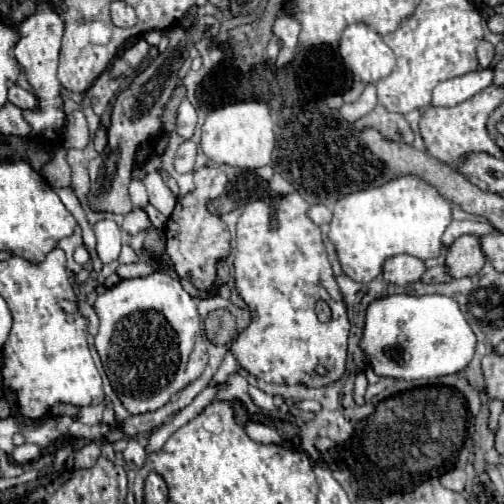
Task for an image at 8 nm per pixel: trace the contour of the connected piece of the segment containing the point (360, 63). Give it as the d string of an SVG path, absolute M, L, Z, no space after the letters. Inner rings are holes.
M353 24L343 32L339 54L355 83L377 82L395 68L395 52L365 24Z

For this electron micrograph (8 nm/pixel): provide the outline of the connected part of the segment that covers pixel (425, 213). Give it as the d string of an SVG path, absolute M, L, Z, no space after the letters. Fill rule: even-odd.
M401 176L379 188L365 188L337 200L329 240L337 248L343 272L355 282L371 282L381 274L385 258L409 254L419 260L443 252L441 236L451 224L453 204L437 194L433 186L417 176Z

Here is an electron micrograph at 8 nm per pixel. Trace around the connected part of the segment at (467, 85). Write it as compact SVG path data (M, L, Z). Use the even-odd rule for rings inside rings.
M483 68L483 70L475 70L469 72L465 76L457 76L445 82L439 82L433 90L433 106L455 106L461 104L463 100L475 96L477 92L481 92L483 88L487 88L491 84L493 72Z

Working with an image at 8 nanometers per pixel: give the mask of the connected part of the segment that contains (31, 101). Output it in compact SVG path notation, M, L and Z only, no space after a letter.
M13 84L13 86L9 88L7 100L9 100L11 104L19 106L19 108L35 108L35 106L37 106L37 98L35 98L31 92L27 92L27 90L23 90L21 86L17 86L17 84Z

